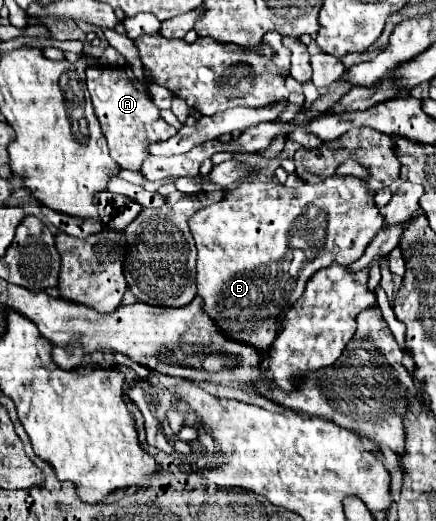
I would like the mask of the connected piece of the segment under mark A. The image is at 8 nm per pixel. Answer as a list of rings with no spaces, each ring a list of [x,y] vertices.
[[[129,66],[87,68],[87,90],[91,94],[95,116],[101,124],[101,130],[109,144],[111,156],[121,168],[129,168],[129,170],[137,172],[141,162],[149,156],[149,154],[145,154],[145,146],[159,142],[159,140],[167,140],[177,132],[173,126],[169,126],[159,116],[159,108],[153,104],[147,88],[139,82],[139,78],[133,74],[133,70]]]

